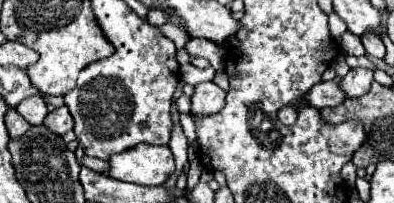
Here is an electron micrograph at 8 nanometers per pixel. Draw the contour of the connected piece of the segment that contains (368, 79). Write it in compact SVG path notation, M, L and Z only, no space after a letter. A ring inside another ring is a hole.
M350 69L348 75L340 81L340 87L346 91L348 97L360 97L368 93L372 81L374 81L372 69Z

